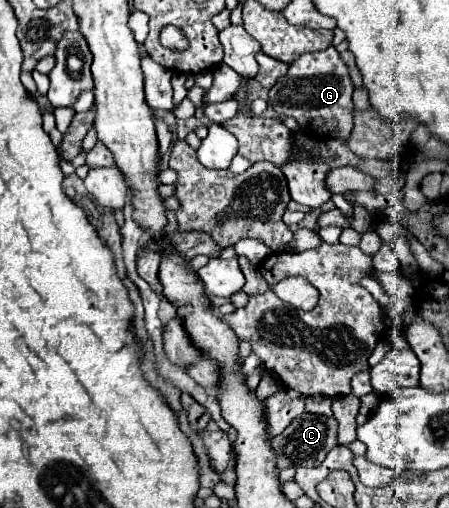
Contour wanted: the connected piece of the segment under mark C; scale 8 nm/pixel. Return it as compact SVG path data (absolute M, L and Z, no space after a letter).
M304 413L282 435L276 435L272 439L272 451L276 455L276 465L278 471L284 467L316 467L324 461L328 451L338 445L338 423L334 417L324 417L324 415L314 415L314 413Z

